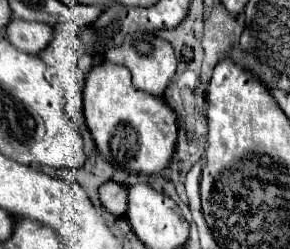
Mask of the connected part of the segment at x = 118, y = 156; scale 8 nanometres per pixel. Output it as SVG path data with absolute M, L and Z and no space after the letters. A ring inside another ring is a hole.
M105 61L89 71L83 87L83 115L97 149L115 169L153 175L169 165L177 143L177 117L165 101L133 89L125 67Z

